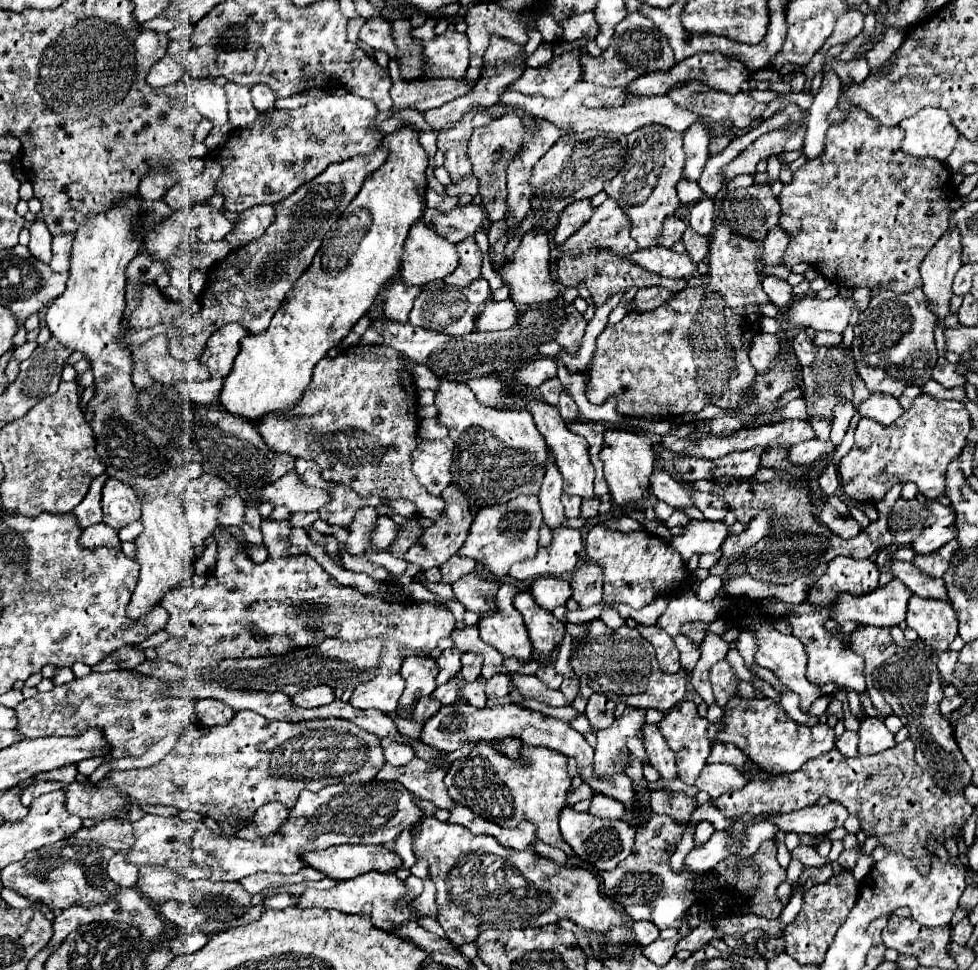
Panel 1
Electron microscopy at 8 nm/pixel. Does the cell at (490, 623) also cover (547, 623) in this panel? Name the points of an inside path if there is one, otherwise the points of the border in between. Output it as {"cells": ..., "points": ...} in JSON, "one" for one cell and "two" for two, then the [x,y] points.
{"cells":"two","points":[[523,589],[522,592],[519,592],[517,596],[515,596],[513,604],[523,617],[528,632],[528,637],[532,644],[532,651],[535,658]]}

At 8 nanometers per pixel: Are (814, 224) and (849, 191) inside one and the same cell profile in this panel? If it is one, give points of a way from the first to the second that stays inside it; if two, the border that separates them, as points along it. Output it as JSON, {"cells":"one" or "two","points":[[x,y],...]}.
{"cells":"one","points":[[834,205]]}

